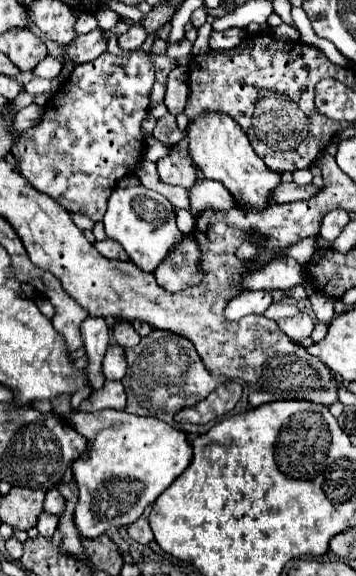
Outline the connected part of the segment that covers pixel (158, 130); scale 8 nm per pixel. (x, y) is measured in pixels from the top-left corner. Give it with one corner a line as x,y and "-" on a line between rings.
170,113
162,119
158,119
152,135
154,135
154,139
158,139
164,145
178,145
178,141
184,139
184,133
176,125
176,117

